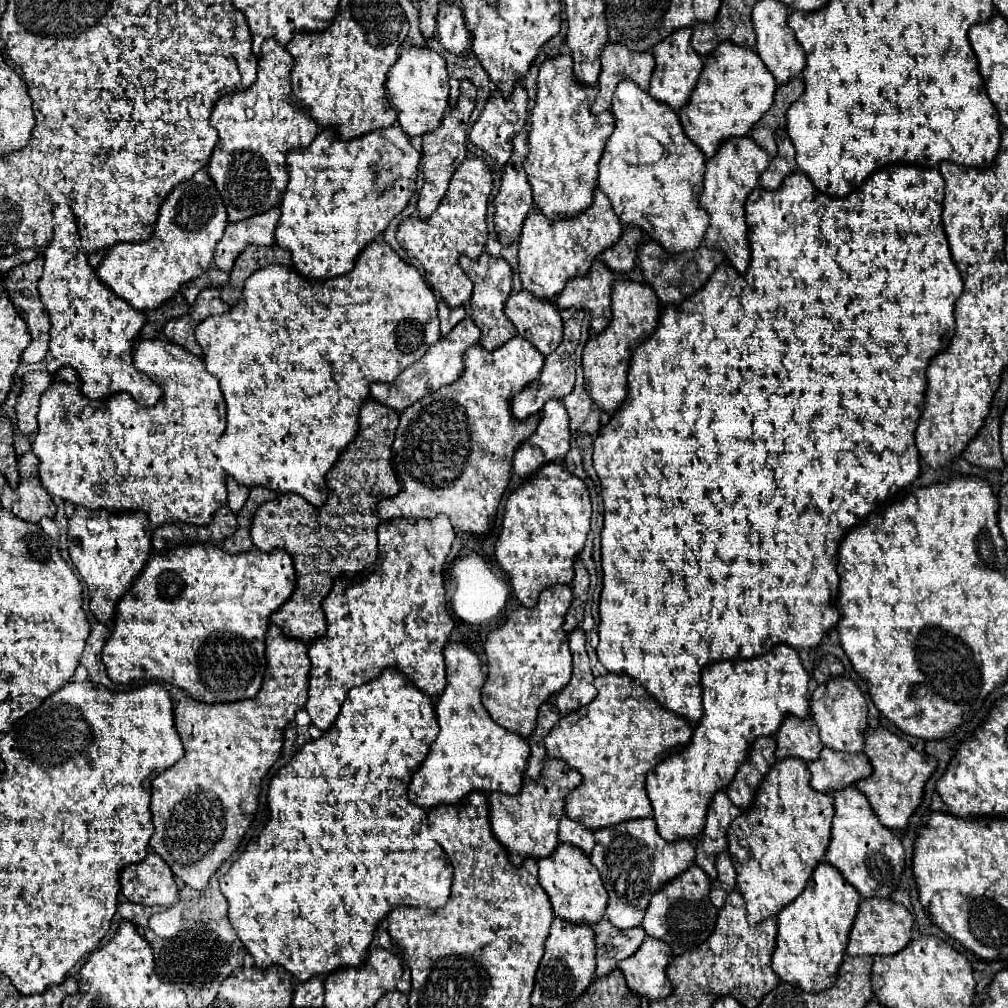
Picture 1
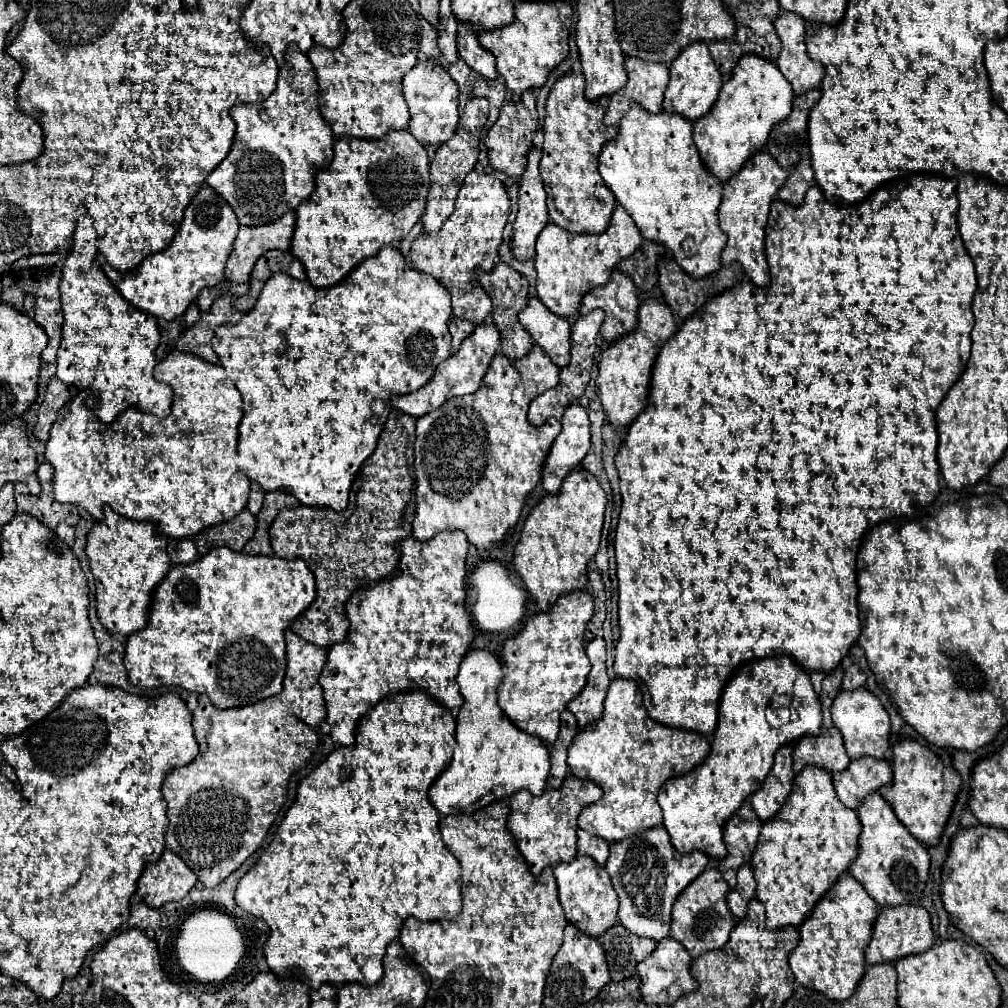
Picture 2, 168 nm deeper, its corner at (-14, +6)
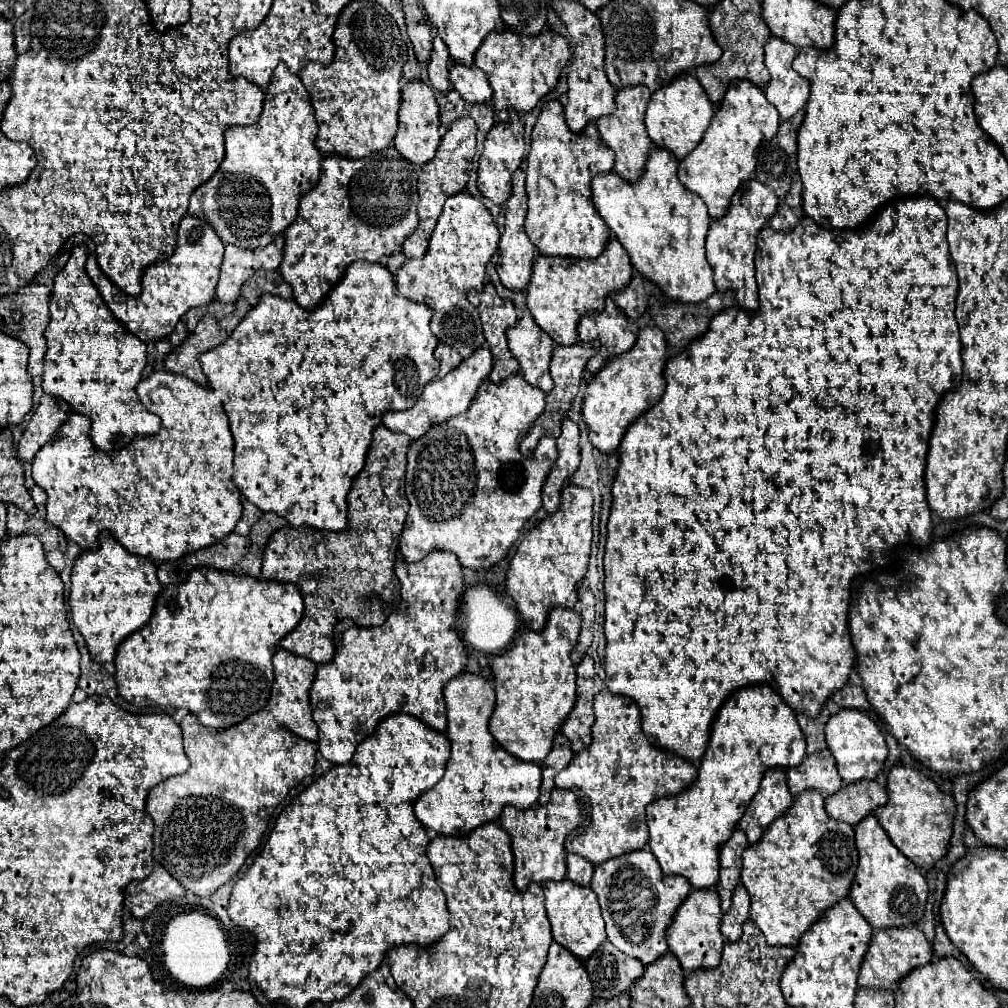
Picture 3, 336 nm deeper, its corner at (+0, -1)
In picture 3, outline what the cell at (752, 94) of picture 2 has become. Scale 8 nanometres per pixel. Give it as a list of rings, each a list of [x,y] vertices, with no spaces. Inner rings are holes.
[[[745,79],[731,81],[703,139],[679,163],[679,181],[705,201],[713,219],[727,211],[729,199],[739,189],[739,185],[755,177],[755,149],[761,145],[761,141],[773,137],[777,127],[777,109],[767,101],[763,89]]]

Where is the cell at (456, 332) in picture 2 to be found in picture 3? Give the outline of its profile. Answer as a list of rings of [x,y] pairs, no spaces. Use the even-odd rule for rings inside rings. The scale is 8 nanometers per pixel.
[[[439,343],[439,345],[437,345],[437,349],[435,349],[435,357],[437,357],[439,363],[441,363],[441,371],[439,371],[441,377],[447,375],[449,369],[453,369],[453,367],[461,361],[461,355],[457,353],[457,349],[449,347],[447,343]]]

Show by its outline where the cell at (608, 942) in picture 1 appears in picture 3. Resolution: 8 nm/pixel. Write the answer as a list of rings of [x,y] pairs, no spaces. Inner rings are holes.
[[[605,941],[587,961],[585,969],[593,983],[593,995],[603,999],[613,999],[627,991],[635,979],[643,973],[643,963],[617,951],[609,941]]]

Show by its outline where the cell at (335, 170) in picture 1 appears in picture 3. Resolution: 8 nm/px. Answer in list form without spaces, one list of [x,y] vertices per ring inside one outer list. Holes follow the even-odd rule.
[[[387,147],[381,153],[373,153],[363,159],[347,159],[341,155],[329,155],[321,161],[319,183],[301,197],[299,215],[285,231],[285,251],[281,261],[281,275],[293,287],[295,301],[313,309],[323,297],[339,283],[345,269],[359,259],[379,261],[383,255],[391,255],[403,241],[415,231],[417,217],[417,173],[415,167],[399,155],[395,147]]]

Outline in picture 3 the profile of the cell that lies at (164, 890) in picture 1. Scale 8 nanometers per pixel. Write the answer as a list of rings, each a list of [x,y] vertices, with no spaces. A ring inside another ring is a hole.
[[[155,863],[147,879],[131,881],[125,887],[125,907],[133,913],[133,917],[143,919],[163,901],[183,897],[185,893],[185,887],[181,887],[181,883],[175,881],[161,863]]]

